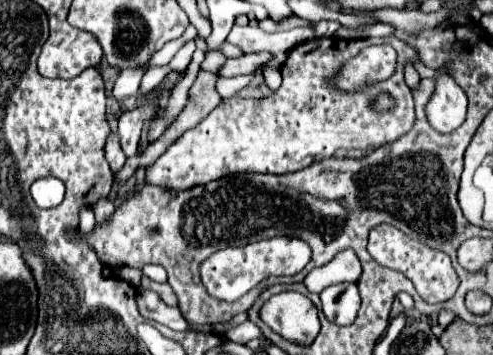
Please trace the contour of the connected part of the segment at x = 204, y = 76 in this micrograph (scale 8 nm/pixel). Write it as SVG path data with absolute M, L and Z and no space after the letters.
M199 71L197 75L197 81L193 83L193 87L189 89L189 101L185 105L185 109L177 115L177 119L171 123L171 127L157 139L153 141L143 155L135 155L135 157L129 157L125 161L125 165L113 173L113 183L123 183L127 181L137 167L147 167L147 163L153 163L183 131L191 129L195 123L203 121L209 111L219 103L219 93L215 91L215 81L217 81L217 75L209 73L209 71Z

